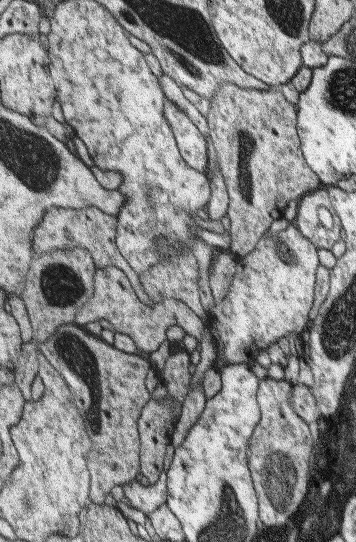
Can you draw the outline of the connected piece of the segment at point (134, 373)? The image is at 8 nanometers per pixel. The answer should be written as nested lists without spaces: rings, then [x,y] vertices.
[[[67,324],[41,343],[42,353],[50,363],[61,371],[73,393],[73,401],[85,414],[86,433],[90,437],[90,453],[86,455],[88,469],[90,469],[90,502],[97,505],[104,504],[105,494],[111,492],[114,485],[124,485],[137,479],[141,474],[141,433],[139,419],[144,407],[151,400],[147,388],[148,374],[154,368],[147,356],[131,354],[112,344],[106,343],[100,336],[88,332],[84,327]]]

